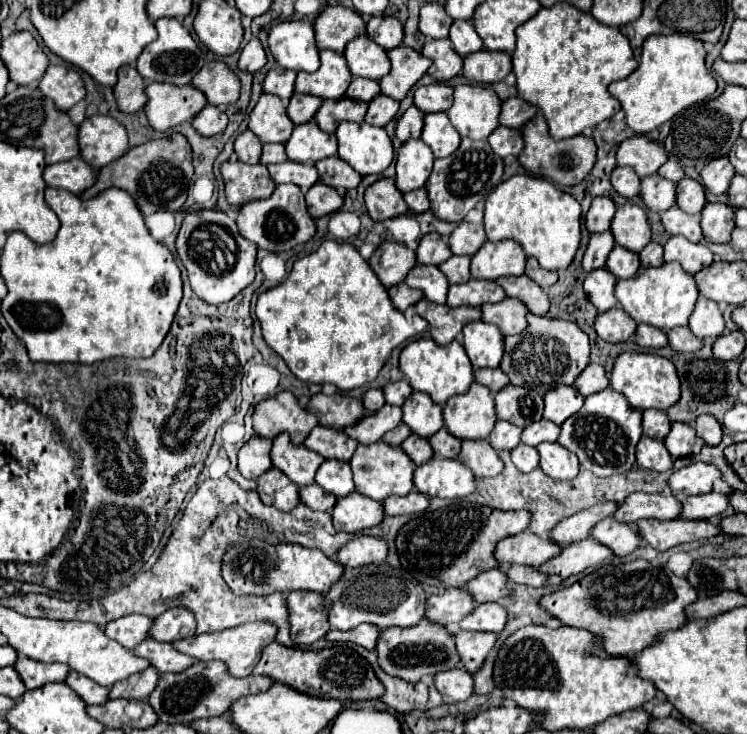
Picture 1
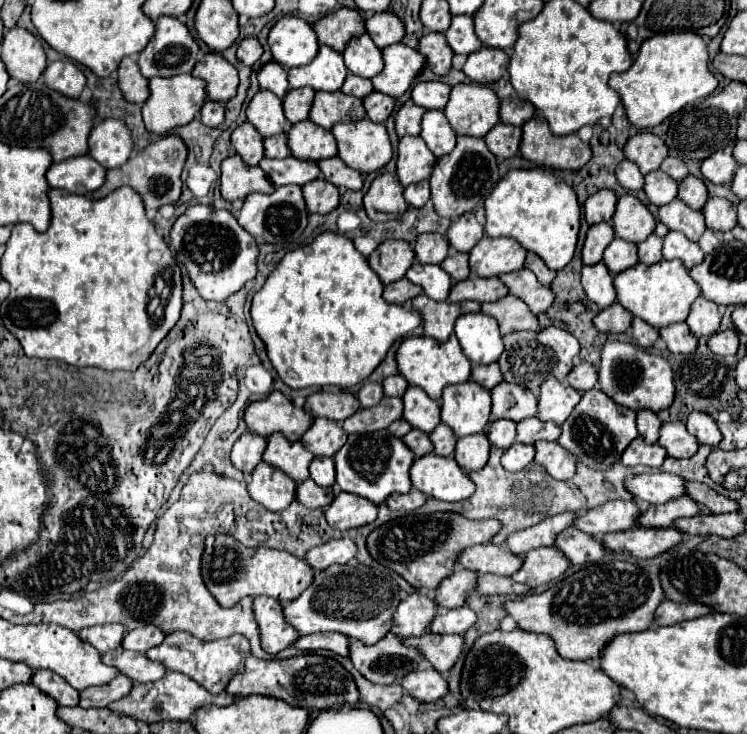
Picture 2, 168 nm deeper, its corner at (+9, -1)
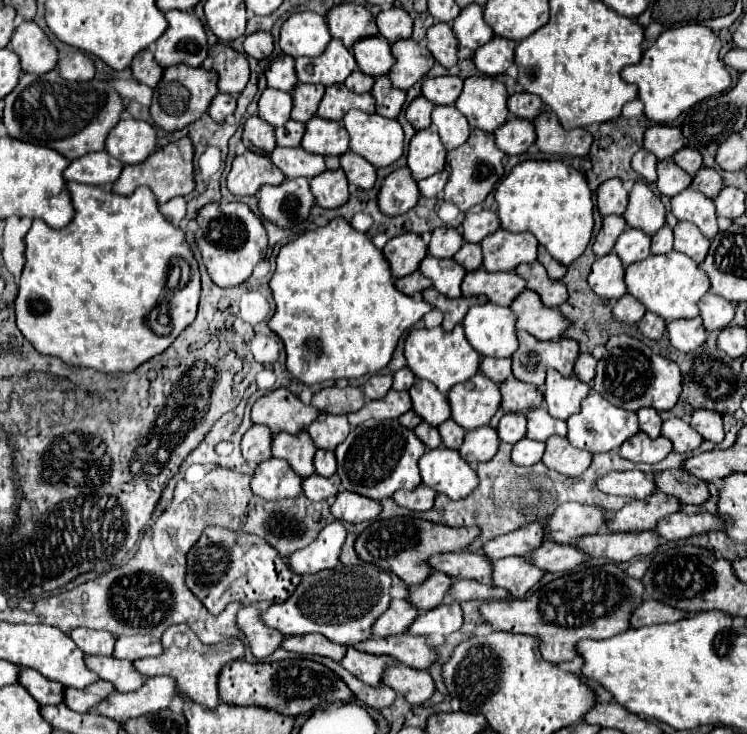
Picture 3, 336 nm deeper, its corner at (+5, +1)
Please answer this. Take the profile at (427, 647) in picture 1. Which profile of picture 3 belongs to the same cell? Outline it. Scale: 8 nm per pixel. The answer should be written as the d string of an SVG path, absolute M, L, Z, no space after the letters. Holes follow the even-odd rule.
M347 647L347 655L341 659L341 665L367 685L381 685L381 671L393 663L395 661L387 661L387 657L371 657L351 647Z

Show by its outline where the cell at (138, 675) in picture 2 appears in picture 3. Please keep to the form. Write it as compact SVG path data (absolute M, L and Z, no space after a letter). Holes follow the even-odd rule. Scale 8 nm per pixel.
M89 655L89 657L85 657L85 665L89 671L97 673L99 679L113 683L115 691L119 691L119 693L135 691L145 681L143 677L139 677L139 673L135 673L135 667L131 661L123 661L123 659L115 659L115 657Z

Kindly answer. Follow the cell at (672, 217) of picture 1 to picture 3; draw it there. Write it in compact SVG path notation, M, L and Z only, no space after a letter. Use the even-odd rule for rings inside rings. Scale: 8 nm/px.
M685 189L671 199L671 211L679 221L695 223L705 237L715 237L717 233L717 215L713 199L703 197L703 193Z

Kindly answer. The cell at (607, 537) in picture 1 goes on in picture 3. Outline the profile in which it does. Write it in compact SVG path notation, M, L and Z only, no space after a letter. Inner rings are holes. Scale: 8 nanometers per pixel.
M543 541L539 549L529 553L529 561L545 573L563 573L581 565L585 557L575 549L575 545L551 545L551 541Z

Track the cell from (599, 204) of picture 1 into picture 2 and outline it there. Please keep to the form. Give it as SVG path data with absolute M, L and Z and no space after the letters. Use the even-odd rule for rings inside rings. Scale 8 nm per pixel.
M609 189L597 191L583 205L583 209L585 209L585 221L589 225L611 223L611 215L615 213L615 205L617 205L617 197L615 197L613 191L609 191Z

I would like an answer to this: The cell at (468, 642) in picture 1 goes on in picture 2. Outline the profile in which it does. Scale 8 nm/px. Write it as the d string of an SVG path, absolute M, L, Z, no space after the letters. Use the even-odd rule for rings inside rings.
M427 633L405 641L411 647L419 647L423 655L431 661L431 665L443 675L449 675L451 667L457 663L465 645L463 635L435 635L435 633Z

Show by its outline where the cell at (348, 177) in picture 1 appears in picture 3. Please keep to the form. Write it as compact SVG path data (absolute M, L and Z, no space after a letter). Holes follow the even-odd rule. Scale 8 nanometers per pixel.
M347 151L345 155L341 155L341 167L347 173L349 183L357 185L359 189L371 189L377 181L377 169L371 167L371 163L367 159L363 159L361 155Z

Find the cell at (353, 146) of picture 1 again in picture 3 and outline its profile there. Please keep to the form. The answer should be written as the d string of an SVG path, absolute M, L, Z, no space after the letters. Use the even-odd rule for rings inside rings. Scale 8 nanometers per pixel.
M351 109L343 123L351 135L351 151L361 153L371 165L387 167L403 155L405 135L397 119Z

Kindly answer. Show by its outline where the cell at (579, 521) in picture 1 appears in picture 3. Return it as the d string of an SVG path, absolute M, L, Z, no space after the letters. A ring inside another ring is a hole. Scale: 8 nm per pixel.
M539 521L527 523L521 529L499 535L483 545L483 555L489 561L497 561L503 557L525 557L531 549L537 549L543 543L543 531L539 529Z

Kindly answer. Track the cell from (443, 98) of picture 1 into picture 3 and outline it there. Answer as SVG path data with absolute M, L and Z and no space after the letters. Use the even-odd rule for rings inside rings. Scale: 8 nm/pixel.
M427 77L423 81L423 97L435 105L453 105L463 89L461 77Z

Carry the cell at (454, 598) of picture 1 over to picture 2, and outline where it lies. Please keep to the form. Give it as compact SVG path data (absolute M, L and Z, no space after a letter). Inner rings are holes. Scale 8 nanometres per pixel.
M411 593L395 611L393 633L401 637L419 637L425 635L431 627L431 621L437 617L439 605L431 595Z

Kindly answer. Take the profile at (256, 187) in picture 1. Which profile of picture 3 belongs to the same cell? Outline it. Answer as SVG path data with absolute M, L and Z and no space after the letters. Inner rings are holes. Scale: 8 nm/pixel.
M245 151L233 159L233 167L227 175L227 189L233 195L255 195L261 185L279 185L285 175L273 165L269 155L257 155L255 151Z

